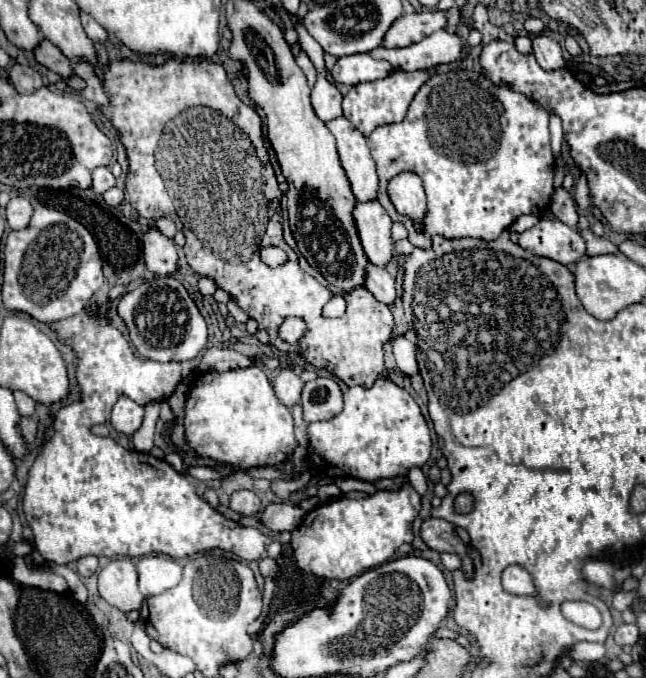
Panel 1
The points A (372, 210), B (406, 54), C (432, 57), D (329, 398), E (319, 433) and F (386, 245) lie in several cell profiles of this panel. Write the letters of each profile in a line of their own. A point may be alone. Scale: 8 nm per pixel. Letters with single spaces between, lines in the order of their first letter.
A F
B C
D
E

